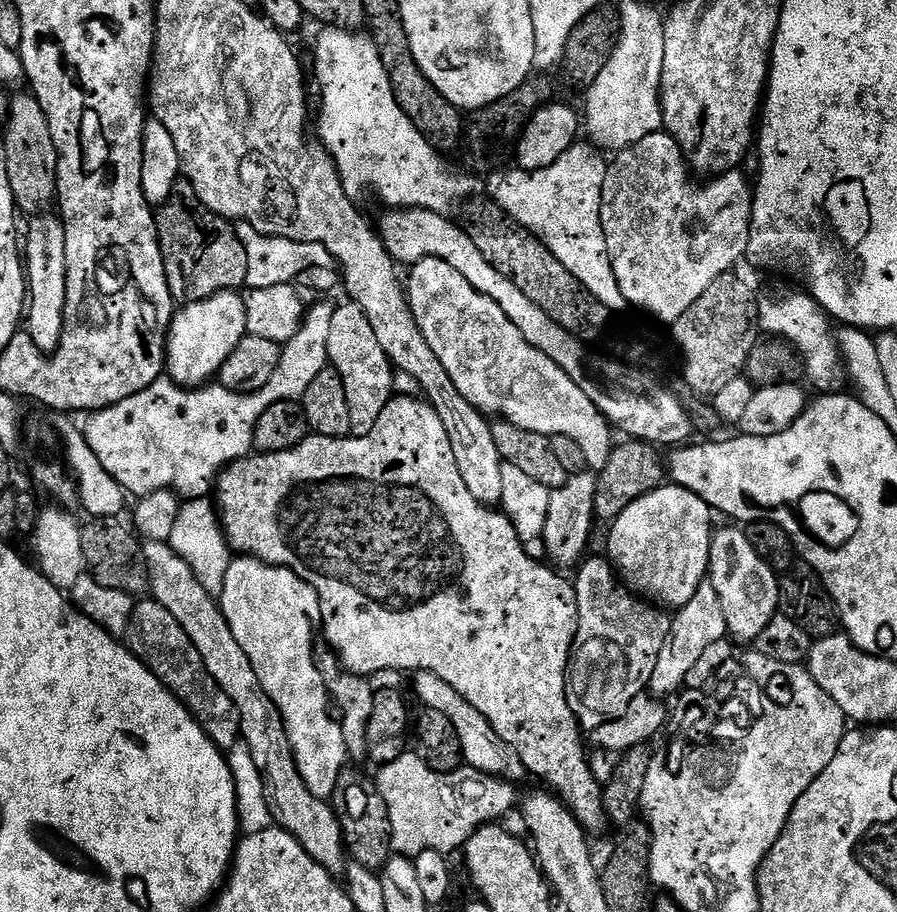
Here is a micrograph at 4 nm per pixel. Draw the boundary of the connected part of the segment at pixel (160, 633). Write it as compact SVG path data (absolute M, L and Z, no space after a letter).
M144 599L148 600L142 601L128 620L127 648L186 705L217 748L232 749L241 739L240 712L206 668L202 654L198 654L198 646L194 646L178 618L156 599Z

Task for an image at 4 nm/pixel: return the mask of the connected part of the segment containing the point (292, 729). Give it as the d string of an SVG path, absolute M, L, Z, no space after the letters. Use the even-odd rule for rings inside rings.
M282 574L286 588L294 588L296 604L219 604L238 646L246 650L258 674L258 682L270 694L284 719L286 734L298 766L298 774L312 794L319 800L331 801L338 786L338 778L344 772L350 757L346 750L346 738L342 738L339 719L328 709L330 693L324 684L324 675L320 673L318 660L312 657L312 616L313 620L320 615L320 599L301 576L292 578L291 574ZM252 610L260 610L254 614Z

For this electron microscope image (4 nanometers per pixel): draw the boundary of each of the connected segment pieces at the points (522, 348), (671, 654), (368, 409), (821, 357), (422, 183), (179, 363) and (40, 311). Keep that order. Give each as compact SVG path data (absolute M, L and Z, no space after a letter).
M427 256L411 265L409 276L406 276L406 295L408 305L418 322L418 330L422 330L422 338L426 338L426 346L434 350L438 362L450 374L450 382L458 386L458 394L470 402L470 406L479 408L489 417L503 417L514 426L522 430L537 432L543 436L552 436L558 432L564 432L582 450L586 450L586 462L588 468L599 470L606 466L606 462L612 454L614 439L612 440L613 425L586 398L586 394L578 387L570 377L558 367L553 360L546 358L542 350L530 346L522 334L518 334L518 326L502 314L502 306L486 294L474 290L470 282L450 262L444 262L434 256Z
M711 582L698 586L694 598L686 602L675 615L672 616L672 629L668 640L662 646L662 654L658 654L658 666L654 666L654 674L650 685L651 691L657 697L668 698L671 692L685 687L690 669L698 662L700 655L719 640L728 636L726 614L722 614L722 602L718 598L718 590L714 590Z
M345 302L344 305L339 305L336 308L334 318L330 318L328 362L342 378L342 386L346 386L346 402L350 406L352 436L368 436L370 430L374 430L374 422L378 422L378 414L382 414L388 401L393 399L392 378L394 369L386 350L382 350L378 337L374 334L374 326L370 326L370 318L366 318L366 314L357 304Z
M796 290L793 296L775 300L772 296L761 295L756 302L760 315L761 333L772 338L787 340L804 361L803 375L817 388L820 394L836 394L846 384L846 372L842 367L842 357L837 333L832 333L833 321L813 296L803 290Z
M336 34L332 44L326 45L324 52L316 56L316 80L320 83L320 140L324 143L323 151L336 163L346 194L359 198L364 188L373 188L388 206L459 205L473 195L471 182L448 180L448 168L436 157L437 149L418 131L414 122L406 118L402 106L398 106L386 66L382 66L380 49L367 35L360 35L364 34Z
M239 291L219 292L205 300L193 304L185 304L172 317L172 327L168 333L166 349L166 372L173 376L180 384L204 384L215 377L221 366L230 358L230 354L242 342L242 338L249 335L247 330L246 306L244 297Z
M48 214L33 215L22 236L24 270L28 274L26 331L43 352L51 354L60 344L66 327L64 311L69 298L66 278L66 230L59 215L44 215Z

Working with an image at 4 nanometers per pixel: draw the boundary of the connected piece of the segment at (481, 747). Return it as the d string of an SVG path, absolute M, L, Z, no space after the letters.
M417 671L416 692L420 695L421 705L424 708L442 710L450 722L454 722L454 730L458 730L458 738L462 746L462 760L469 768L476 768L479 772L489 772L501 778L516 778L512 776L525 775L526 769L520 756L494 730L488 719L470 703L464 700L450 682L446 682L433 672Z

